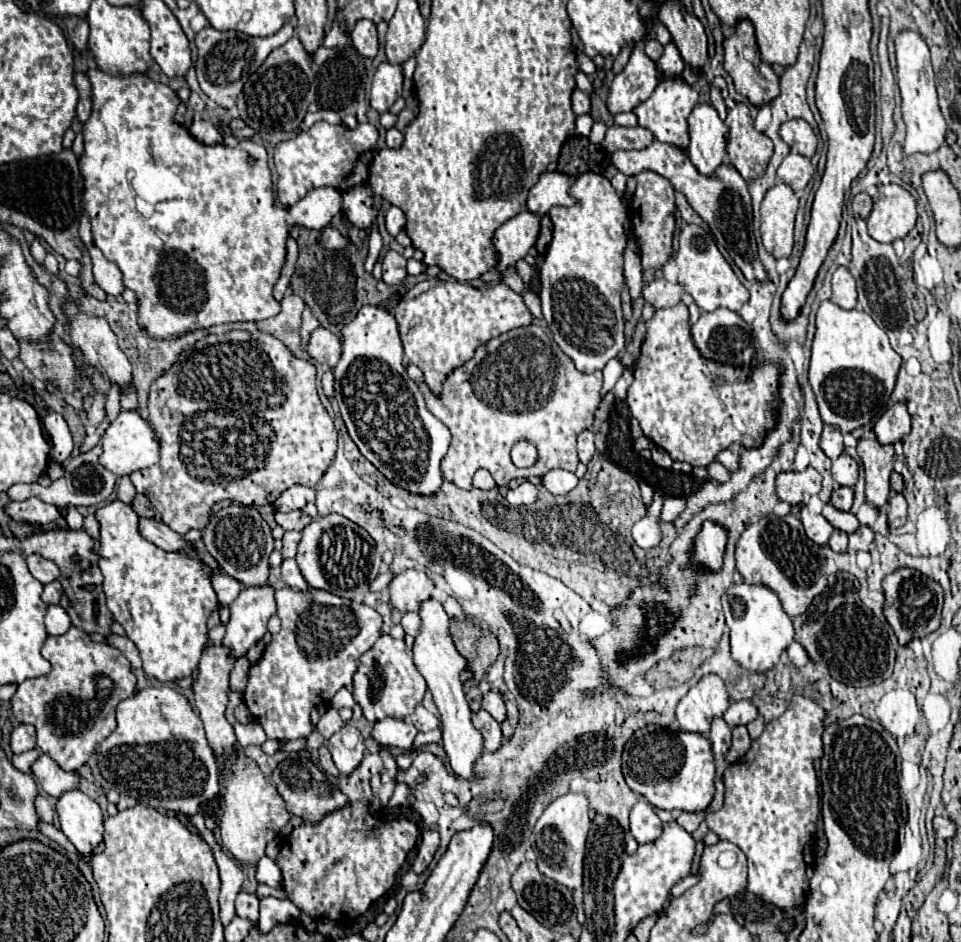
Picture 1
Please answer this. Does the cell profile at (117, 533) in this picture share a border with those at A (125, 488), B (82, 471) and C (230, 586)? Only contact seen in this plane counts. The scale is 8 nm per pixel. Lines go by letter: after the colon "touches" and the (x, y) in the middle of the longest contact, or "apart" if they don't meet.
A: touches (122, 500)
B: touches (105, 501)
C: touches (212, 586)

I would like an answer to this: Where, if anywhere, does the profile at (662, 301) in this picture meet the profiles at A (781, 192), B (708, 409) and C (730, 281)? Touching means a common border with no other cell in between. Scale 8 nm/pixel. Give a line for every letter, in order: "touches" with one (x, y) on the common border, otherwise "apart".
A: apart
B: touches (672, 306)
C: touches (684, 288)

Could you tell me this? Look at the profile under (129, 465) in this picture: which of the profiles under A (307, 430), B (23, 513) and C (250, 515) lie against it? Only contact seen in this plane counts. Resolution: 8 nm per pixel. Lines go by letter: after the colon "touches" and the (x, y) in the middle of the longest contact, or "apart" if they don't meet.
A: touches (158, 443)
B: apart
C: apart

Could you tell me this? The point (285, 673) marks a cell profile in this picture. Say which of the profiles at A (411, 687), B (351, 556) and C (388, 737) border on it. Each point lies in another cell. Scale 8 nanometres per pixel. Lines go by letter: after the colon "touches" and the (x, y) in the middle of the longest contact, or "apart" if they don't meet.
A: touches (361, 657)
B: touches (334, 594)
C: apart

